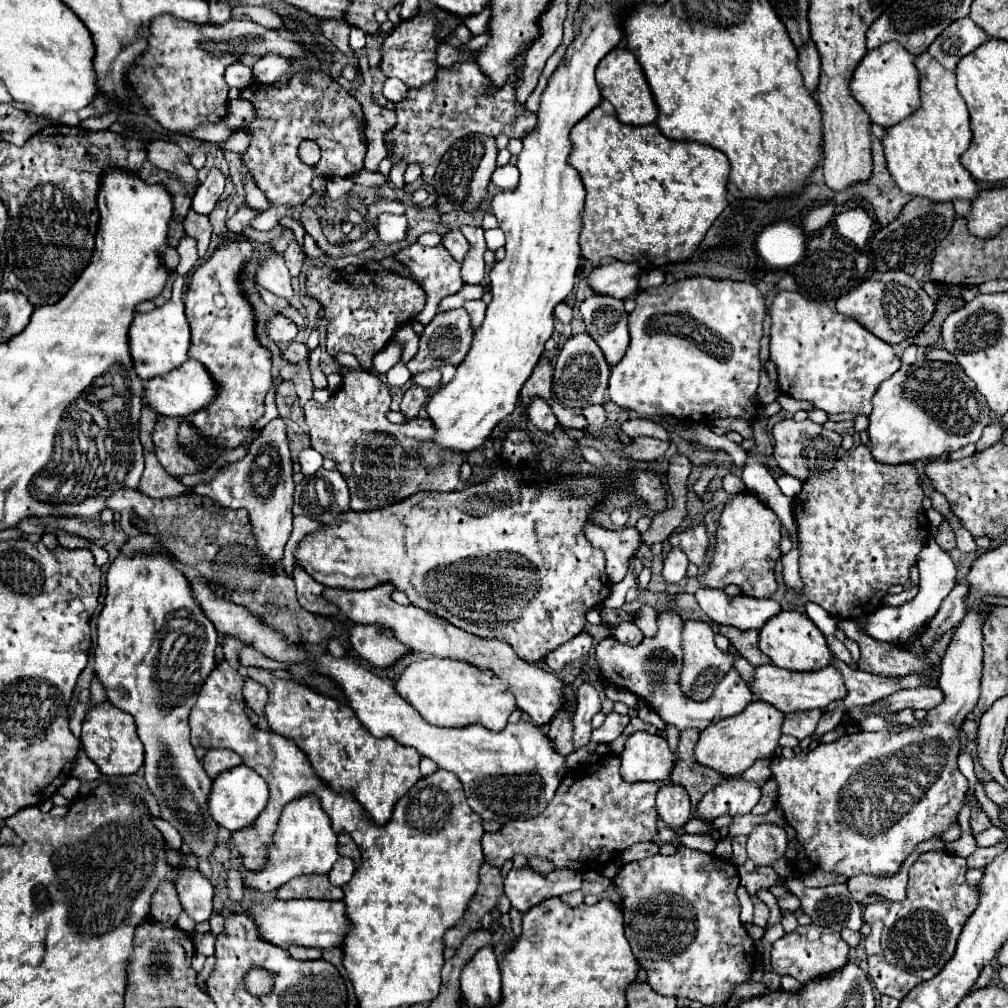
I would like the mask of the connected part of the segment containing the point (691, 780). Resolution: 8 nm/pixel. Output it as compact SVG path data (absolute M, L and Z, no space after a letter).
M687 728L679 734L679 744L677 744L679 760L671 772L671 780L689 792L692 804L691 817L699 819L695 811L699 800L703 798L703 794L707 790L711 790L715 784L719 784L723 780L723 776L717 774L715 770L707 770L695 762L693 748L695 748L697 736L699 736L699 732L695 728Z

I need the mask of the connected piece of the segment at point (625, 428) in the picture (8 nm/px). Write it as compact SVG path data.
M629 418L621 425L621 429L631 439L637 436L669 438L667 430L661 424L657 424L657 420L649 420L649 418Z

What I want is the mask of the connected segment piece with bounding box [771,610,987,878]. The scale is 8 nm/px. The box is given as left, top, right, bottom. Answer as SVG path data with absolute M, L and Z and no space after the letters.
M969 610L963 618L963 622L955 628L955 636L947 648L947 654L943 656L941 662L941 678L939 678L939 688L943 692L943 702L939 706L935 706L933 710L927 712L925 716L925 726L911 726L909 730L901 730L901 732L855 732L855 734L845 734L835 742L821 742L815 750L807 752L805 756L795 756L795 758L773 758L771 762L771 774L775 776L777 784L779 784L779 798L777 802L783 808L785 820L787 824L795 830L795 850L797 854L805 856L809 862L813 862L817 868L825 870L825 872L835 872L835 874L843 874L847 878L859 876L859 874L873 874L875 878L889 878L895 876L901 870L901 864L905 862L905 858L915 850L915 846L923 840L929 840L933 836L941 836L951 824L957 822L957 812L963 808L963 798L967 792L967 778L959 772L957 768L957 754L961 750L961 724L965 722L967 714L975 708L977 700L979 700L979 682L981 682L981 664L983 664L983 622L987 616L979 614L977 610Z

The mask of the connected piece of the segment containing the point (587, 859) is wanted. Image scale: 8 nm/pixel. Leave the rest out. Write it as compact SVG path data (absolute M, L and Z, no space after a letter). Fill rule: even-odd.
M607 754L597 762L569 770L555 798L539 818L515 820L505 824L501 832L485 832L485 860L491 866L503 866L503 862L515 854L525 854L527 858L549 858L557 868L581 870L583 866L599 866L637 842L653 840L657 834L655 796L659 784L627 784L619 774L619 766L619 756Z

